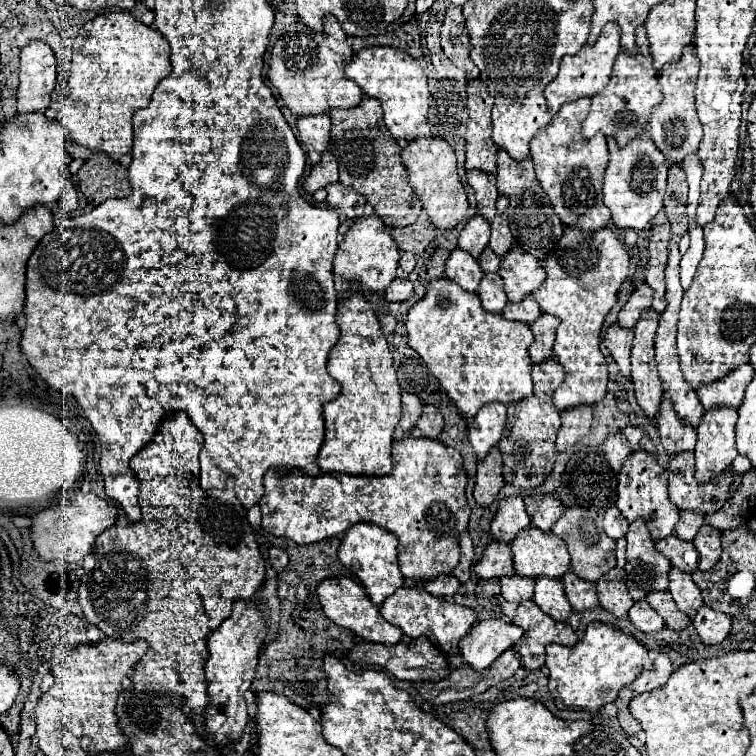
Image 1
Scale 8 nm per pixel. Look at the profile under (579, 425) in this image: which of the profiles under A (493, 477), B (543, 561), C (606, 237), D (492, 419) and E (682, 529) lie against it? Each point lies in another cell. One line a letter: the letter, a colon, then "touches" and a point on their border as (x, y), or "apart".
A: apart
B: apart
C: touches (576, 406)
D: apart
E: apart

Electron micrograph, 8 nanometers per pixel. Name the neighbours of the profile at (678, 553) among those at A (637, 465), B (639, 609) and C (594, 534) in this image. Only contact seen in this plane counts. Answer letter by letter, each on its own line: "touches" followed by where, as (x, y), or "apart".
A: touches (664, 537)
B: apart
C: apart

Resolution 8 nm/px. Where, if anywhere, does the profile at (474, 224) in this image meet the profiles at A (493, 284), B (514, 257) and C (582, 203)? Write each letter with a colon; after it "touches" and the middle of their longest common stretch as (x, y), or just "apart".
A: apart
B: apart
C: apart

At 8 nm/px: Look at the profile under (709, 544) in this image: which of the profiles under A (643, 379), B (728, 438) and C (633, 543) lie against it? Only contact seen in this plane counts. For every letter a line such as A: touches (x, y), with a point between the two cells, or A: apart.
A: apart
B: apart
C: apart

